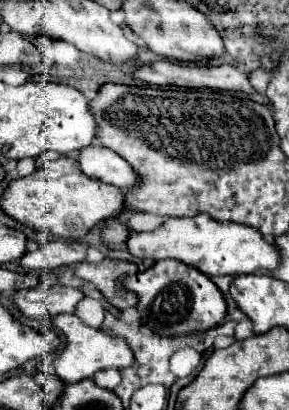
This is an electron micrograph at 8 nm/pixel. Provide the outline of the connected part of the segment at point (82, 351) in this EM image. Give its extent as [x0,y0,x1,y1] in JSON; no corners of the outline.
[40,314,134,384]

